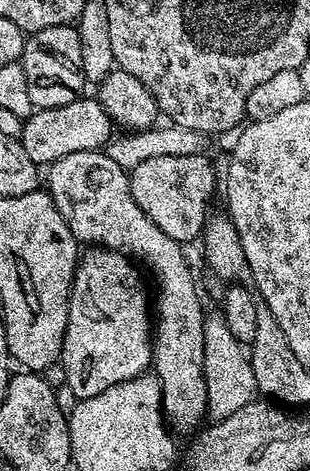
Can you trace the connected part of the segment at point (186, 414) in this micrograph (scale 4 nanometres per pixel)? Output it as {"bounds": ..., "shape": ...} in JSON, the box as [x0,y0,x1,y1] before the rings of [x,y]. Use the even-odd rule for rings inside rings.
{"bounds":[45,149,207,430],"shape":[[[93,149],[64,155],[64,159],[49,166],[47,173],[50,174],[47,177],[45,174],[45,188],[52,203],[56,203],[56,211],[60,211],[64,223],[68,223],[79,243],[117,249],[150,268],[158,284],[156,316],[152,321],[152,372],[160,381],[162,416],[171,430],[197,430],[207,416],[202,375],[205,316],[198,289],[194,286],[194,273],[182,254],[183,246],[168,239],[168,235],[164,235],[164,231],[160,231],[160,227],[140,211],[132,199],[129,172],[122,169],[120,163],[112,163],[105,151]]]}

